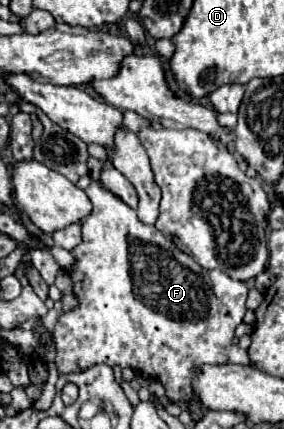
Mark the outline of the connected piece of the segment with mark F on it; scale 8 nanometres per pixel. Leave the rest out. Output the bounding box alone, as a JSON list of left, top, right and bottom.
[53,181,235,403]

